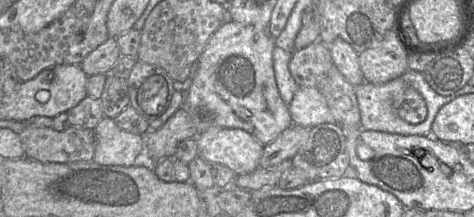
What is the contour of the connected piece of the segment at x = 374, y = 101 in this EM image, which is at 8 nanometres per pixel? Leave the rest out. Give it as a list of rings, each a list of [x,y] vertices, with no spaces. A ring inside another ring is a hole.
[[[408,69],[400,77],[391,80],[385,84],[372,84],[364,81],[360,85],[354,86],[355,95],[358,102],[361,118],[361,128],[364,130],[380,131],[390,134],[399,134],[405,136],[432,136],[432,123],[438,111],[447,103],[457,98],[457,92],[448,96],[438,94],[426,81],[421,72]],[[407,88],[413,88],[423,97],[427,106],[426,119],[418,124],[410,124],[401,119],[393,108],[393,100],[399,91]]]

